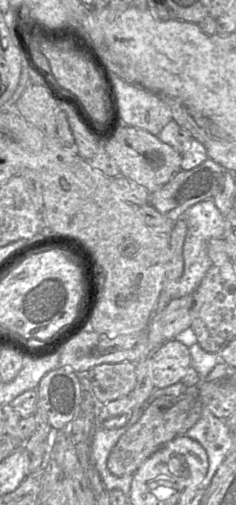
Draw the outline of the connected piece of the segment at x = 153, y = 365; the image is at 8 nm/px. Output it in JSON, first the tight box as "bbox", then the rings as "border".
{"bbox":[148,339,191,388],"border":[[[173,339],[159,346],[148,357],[148,375],[156,388],[165,388],[182,381],[191,365],[190,348]]]}

